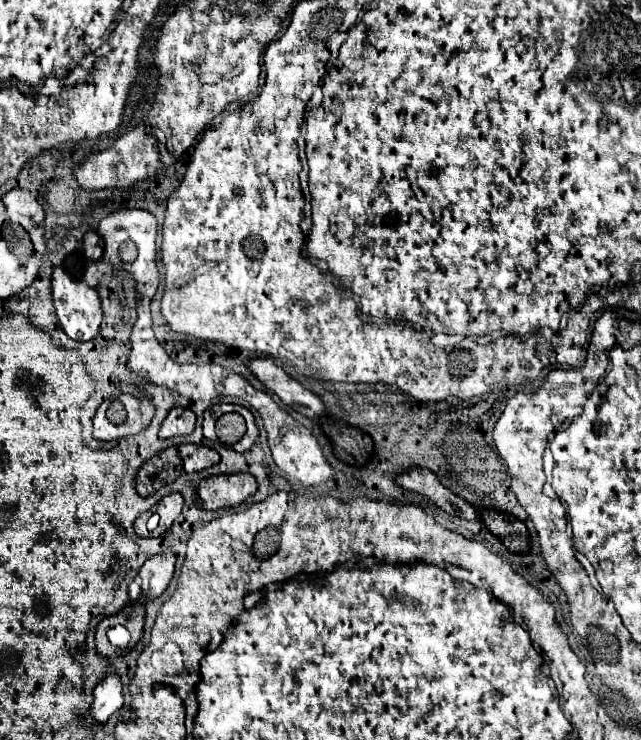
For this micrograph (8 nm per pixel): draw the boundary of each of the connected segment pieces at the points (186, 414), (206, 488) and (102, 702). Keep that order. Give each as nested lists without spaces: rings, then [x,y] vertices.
[[[173,408],[161,424],[159,438],[173,438],[173,436],[187,436],[195,428],[195,414],[189,408]]]
[[[237,472],[237,474],[219,474],[199,482],[195,490],[197,506],[205,510],[217,510],[227,506],[239,506],[257,490],[257,482],[253,476]]]
[[[115,672],[107,674],[103,682],[99,682],[93,690],[93,704],[91,704],[91,716],[105,724],[111,714],[115,714],[123,706],[123,694],[121,694],[121,680]]]

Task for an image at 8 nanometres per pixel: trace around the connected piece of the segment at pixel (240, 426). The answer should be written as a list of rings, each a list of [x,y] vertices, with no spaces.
[[[227,404],[225,410],[229,414],[223,414],[219,420],[217,420],[217,438],[227,444],[227,446],[233,446],[235,442],[239,442],[245,434],[245,420],[241,414],[237,412],[249,412],[245,406],[239,406],[239,404]]]

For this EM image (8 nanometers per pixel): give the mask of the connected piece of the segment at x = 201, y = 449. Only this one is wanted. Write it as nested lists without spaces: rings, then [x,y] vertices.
[[[181,444],[179,456],[183,460],[185,472],[199,472],[219,462],[219,454],[215,450],[205,446],[195,446],[195,444]]]

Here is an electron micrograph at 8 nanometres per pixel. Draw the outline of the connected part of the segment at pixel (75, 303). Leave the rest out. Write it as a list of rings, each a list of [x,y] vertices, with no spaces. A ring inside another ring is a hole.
[[[87,284],[85,290],[53,288],[53,302],[57,302],[57,318],[69,338],[95,338],[101,324],[101,300],[93,288]]]

